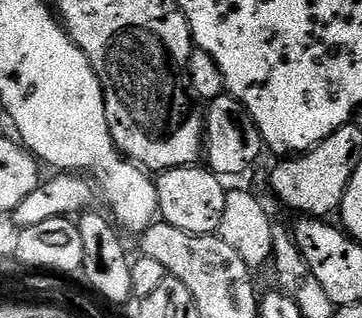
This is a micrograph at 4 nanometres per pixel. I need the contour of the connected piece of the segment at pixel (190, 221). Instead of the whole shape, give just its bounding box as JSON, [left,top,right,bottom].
[155,165,227,234]

